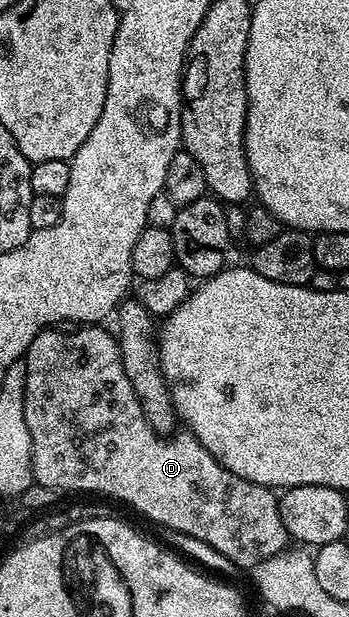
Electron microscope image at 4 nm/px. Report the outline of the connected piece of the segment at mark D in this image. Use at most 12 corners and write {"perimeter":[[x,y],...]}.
{"perimeter":[[103,326],[27,348],[34,483],[254,569],[279,496],[142,414]]}

